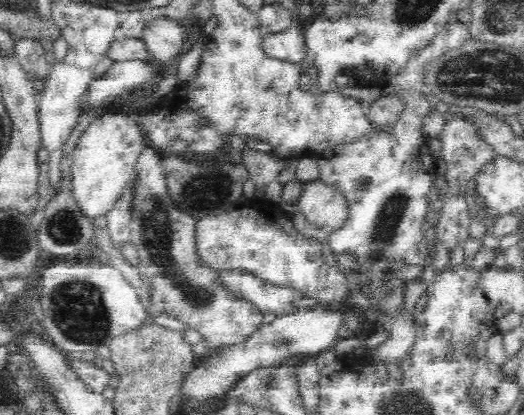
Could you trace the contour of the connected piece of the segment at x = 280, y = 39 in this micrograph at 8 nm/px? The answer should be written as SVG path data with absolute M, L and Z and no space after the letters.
M296 23L283 33L265 33L262 48L267 57L300 64L307 55L304 29Z

